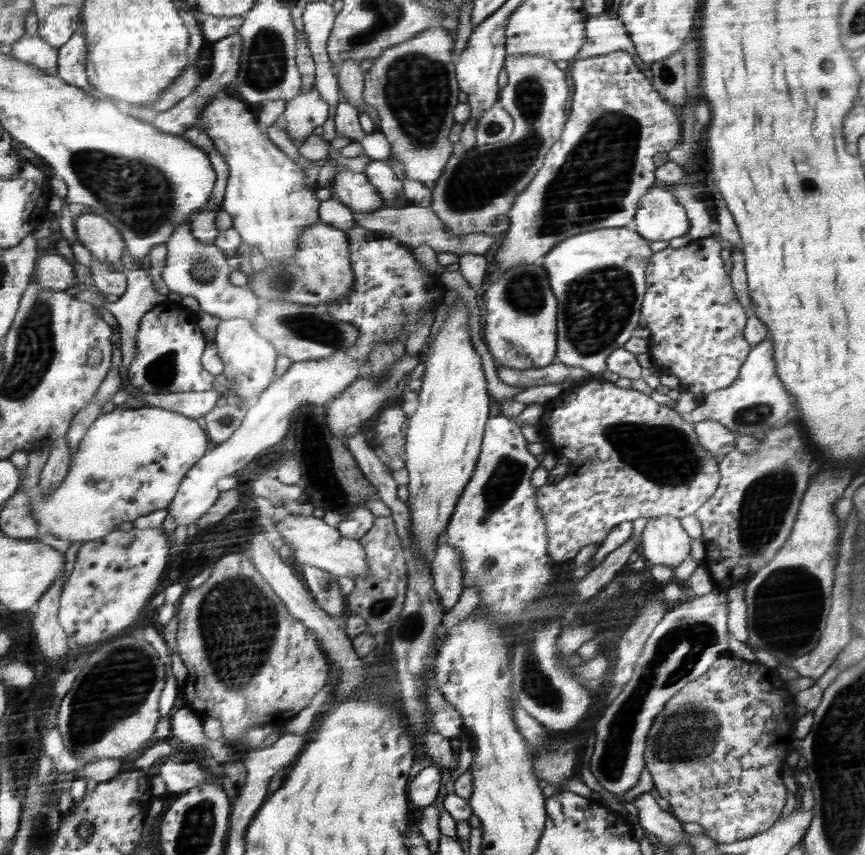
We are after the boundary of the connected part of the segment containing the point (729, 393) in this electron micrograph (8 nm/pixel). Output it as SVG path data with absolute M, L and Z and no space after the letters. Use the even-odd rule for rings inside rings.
M766 337L754 345L754 350L749 353L745 364L741 367L737 381L728 388L708 394L704 404L696 406L688 416L695 423L706 418L714 419L724 424L738 437L746 435L760 440L766 431L781 424L794 413L794 404L796 404L796 397L786 389L784 382L778 377L774 342L770 337Z

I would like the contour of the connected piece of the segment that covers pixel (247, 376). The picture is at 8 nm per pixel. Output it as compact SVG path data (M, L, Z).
M245 318L223 319L217 327L216 344L220 346L220 356L226 360L226 374L234 383L232 399L240 399L242 406L250 407L258 400L260 393L268 387L274 378L276 350L272 344L262 338L252 324Z

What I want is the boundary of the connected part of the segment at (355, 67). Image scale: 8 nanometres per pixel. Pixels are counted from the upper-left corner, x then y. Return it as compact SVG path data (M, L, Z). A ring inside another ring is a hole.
M346 59L337 71L337 84L342 90L342 94L347 98L346 102L358 109L358 112L362 112L362 108L366 104L363 87L365 74L359 64L352 59Z

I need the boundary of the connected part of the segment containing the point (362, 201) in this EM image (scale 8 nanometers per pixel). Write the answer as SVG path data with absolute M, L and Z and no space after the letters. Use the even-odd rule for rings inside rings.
M338 163L337 174L328 188L333 191L333 198L344 203L354 212L376 212L387 205L378 193L378 189L370 184L364 173L356 173Z

